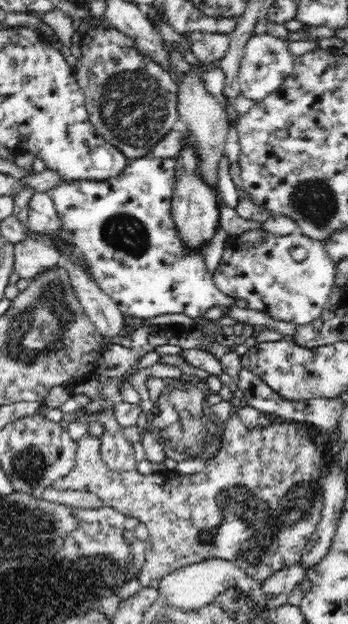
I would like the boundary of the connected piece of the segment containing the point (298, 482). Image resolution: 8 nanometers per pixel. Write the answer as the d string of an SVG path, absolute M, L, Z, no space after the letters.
M233 415L225 417L225 425L220 451L206 462L200 473L188 476L175 472L140 475L135 470L126 473L111 471L100 458L100 439L84 435L78 442L76 467L52 486L58 491L88 489L108 508L146 525L146 562L136 574L143 588L158 589L170 573L212 558L231 561L250 578L265 581L272 573L300 561L310 535L316 531L321 519L323 494L320 482L324 477L322 471L328 471L328 463L316 451L317 446L312 443L308 429L298 422L290 421L288 425L288 421L273 419L273 424L266 429L247 429L240 418Z

